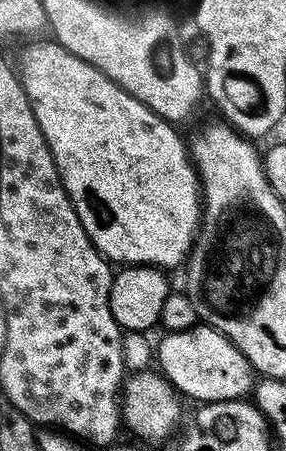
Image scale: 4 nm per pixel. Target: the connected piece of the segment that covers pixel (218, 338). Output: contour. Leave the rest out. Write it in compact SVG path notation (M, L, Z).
M198 323L196 328L179 330L178 332L165 332L162 335L161 345L155 348L155 364L169 383L171 383L182 397L197 400L196 402L217 403L224 400L240 400L248 397L255 388L255 371L251 362L218 330L211 328L208 324Z

